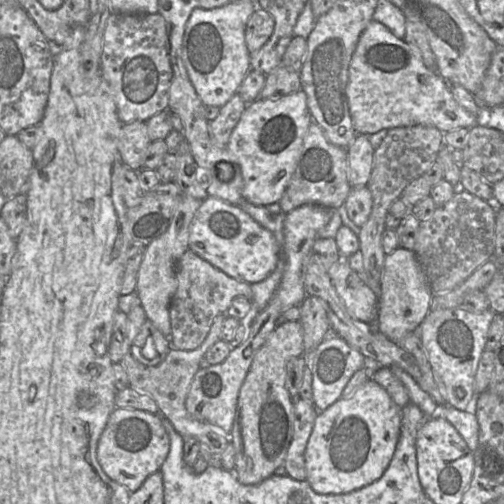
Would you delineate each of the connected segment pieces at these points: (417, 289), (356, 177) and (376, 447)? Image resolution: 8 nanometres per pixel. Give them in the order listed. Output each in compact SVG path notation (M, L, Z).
M400 247L386 255L380 282L377 330L394 343L402 346L405 336L418 332L420 324L430 311L433 291L414 252Z
M357 134L347 148L348 182L351 188L367 185L371 176L375 149L368 136Z
M369 378L349 397L318 412L305 451L307 482L319 494L347 494L372 484L388 468L401 429L401 408Z

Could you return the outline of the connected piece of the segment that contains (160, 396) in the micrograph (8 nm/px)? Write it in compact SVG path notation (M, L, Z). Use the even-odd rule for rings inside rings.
M219 315L214 319L205 340L195 350L185 351L171 347L165 359L156 366L145 366L133 356L130 350L120 362L125 368L130 386L140 392L149 394L158 405L158 414L160 414L162 418L167 419L176 432L182 435L183 438L192 437L197 439L201 444L206 445L215 455L220 455L224 451L230 442L229 436L220 432L212 425L193 418L186 409L185 401L193 377L201 368L200 361L208 349L220 340L223 324L227 317L229 316Z

